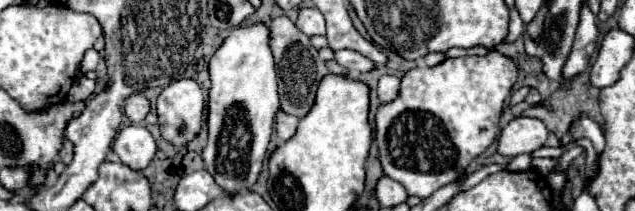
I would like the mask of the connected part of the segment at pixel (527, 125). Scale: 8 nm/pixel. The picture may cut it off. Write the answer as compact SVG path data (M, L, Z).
M519 116L513 118L499 136L499 154L515 158L519 154L531 154L547 142L547 128L539 118Z

